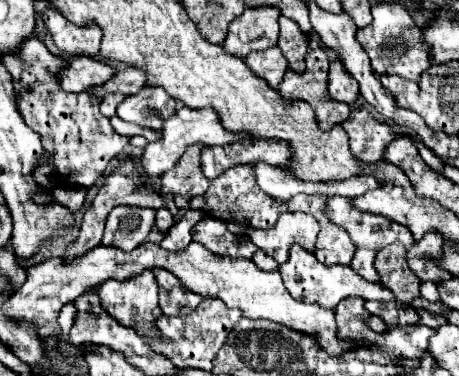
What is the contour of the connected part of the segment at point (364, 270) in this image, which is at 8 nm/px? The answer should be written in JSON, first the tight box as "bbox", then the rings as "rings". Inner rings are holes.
{"bbox":[350,248,380,282],"rings":[[[356,248],[356,254],[354,254],[350,266],[352,266],[352,270],[356,270],[364,280],[368,280],[368,282],[380,282],[380,276],[378,276],[376,270],[374,270],[374,258],[376,258],[376,252],[366,250],[366,248]]]}

